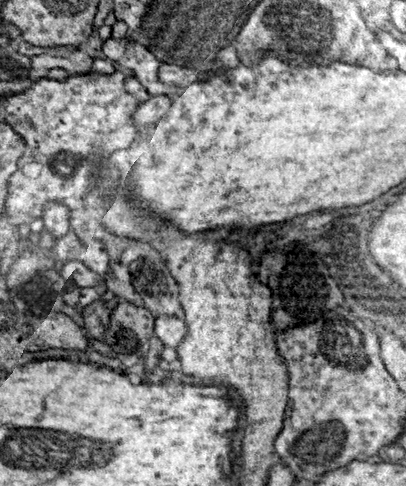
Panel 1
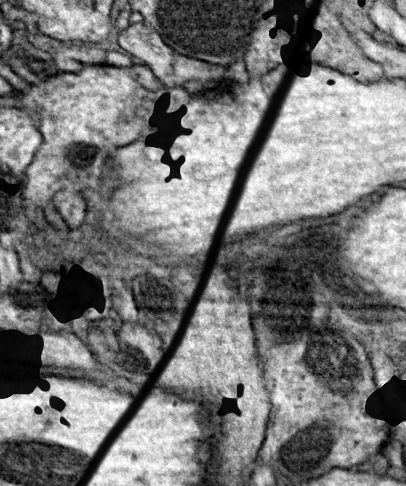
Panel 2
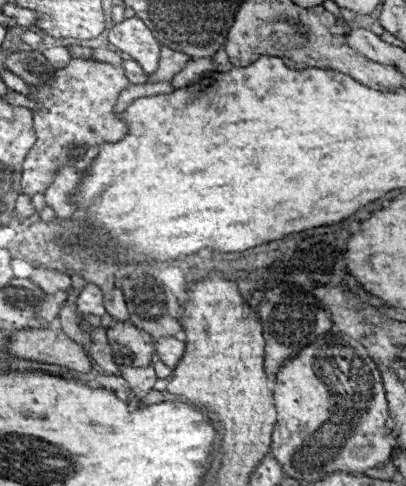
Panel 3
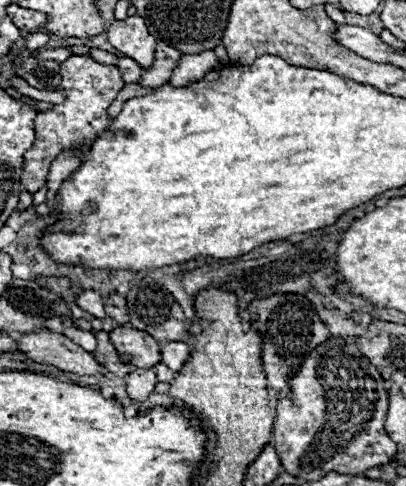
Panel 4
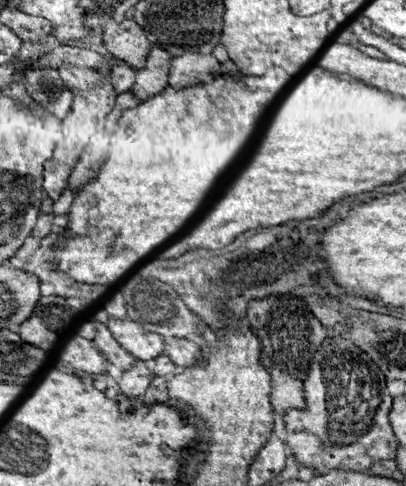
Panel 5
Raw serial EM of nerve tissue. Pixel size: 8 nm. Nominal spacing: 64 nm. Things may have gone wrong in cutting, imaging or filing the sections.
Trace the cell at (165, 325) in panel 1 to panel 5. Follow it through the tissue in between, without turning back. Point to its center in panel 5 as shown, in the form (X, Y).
(184, 353)

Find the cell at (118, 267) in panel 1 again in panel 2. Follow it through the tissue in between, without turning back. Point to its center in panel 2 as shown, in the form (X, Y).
(123, 300)

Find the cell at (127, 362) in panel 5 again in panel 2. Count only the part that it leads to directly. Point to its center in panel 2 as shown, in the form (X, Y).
(103, 343)

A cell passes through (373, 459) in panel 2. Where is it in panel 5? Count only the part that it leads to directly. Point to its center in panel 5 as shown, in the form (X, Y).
(386, 469)

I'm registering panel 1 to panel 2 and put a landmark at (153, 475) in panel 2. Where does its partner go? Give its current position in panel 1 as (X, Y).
(175, 470)

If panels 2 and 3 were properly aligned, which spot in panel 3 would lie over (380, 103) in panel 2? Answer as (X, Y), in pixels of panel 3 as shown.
(390, 108)

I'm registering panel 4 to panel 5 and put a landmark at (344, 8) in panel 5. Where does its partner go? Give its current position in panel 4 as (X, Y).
(342, 0)

